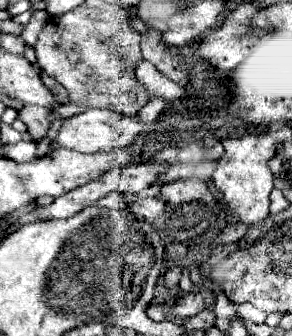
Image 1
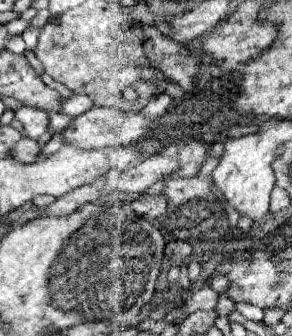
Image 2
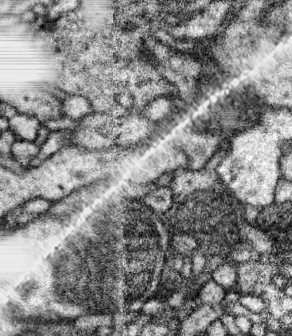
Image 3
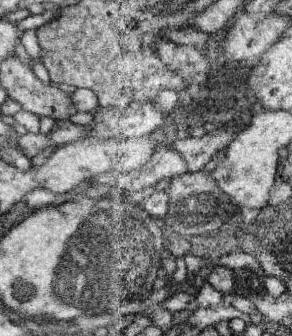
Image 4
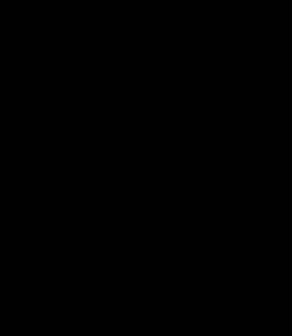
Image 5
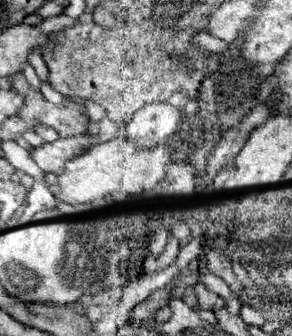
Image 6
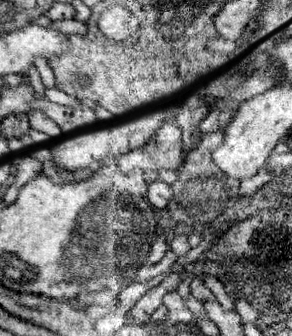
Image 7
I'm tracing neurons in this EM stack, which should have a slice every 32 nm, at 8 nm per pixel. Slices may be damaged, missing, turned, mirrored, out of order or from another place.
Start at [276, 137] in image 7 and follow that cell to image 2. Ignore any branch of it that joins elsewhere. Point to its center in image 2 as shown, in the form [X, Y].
[246, 175]

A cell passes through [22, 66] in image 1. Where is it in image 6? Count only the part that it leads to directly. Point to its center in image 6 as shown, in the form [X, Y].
[68, 120]

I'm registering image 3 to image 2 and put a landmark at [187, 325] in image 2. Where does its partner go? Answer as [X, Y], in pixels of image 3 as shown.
[192, 320]

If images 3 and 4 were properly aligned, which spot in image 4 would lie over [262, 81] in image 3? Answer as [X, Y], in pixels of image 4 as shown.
[259, 88]

